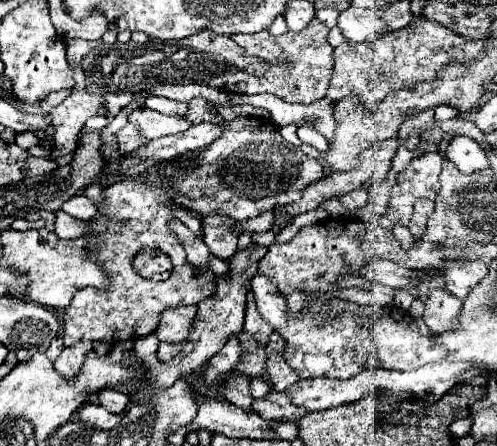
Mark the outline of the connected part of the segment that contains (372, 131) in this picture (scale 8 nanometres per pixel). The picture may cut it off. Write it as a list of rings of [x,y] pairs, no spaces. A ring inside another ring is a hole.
[[[344,98],[336,104],[336,112],[334,112],[334,120],[338,124],[338,128],[334,130],[334,138],[332,138],[332,144],[324,156],[324,164],[326,164],[326,172],[344,172],[344,170],[352,170],[352,166],[358,164],[358,156],[364,148],[376,144],[376,142],[382,142],[386,138],[390,138],[396,130],[400,130],[400,126],[406,122],[406,116],[402,112],[396,112],[396,110],[390,110],[390,108],[384,108],[384,106],[378,106],[378,110],[374,110],[372,114],[368,114],[370,110],[364,108],[364,114],[362,114],[362,106],[358,104],[358,100],[352,100],[352,98]],[[338,154],[346,154],[346,158],[336,158]]]

